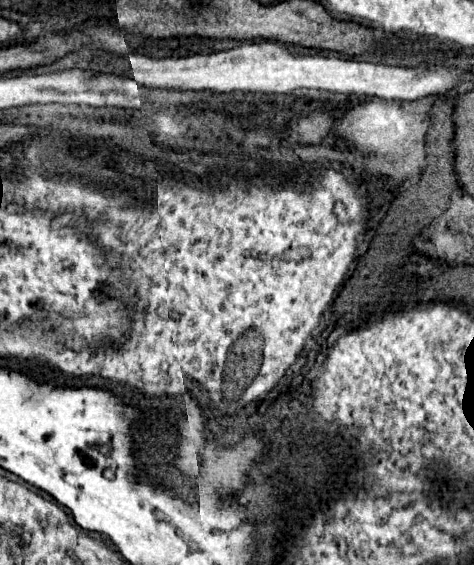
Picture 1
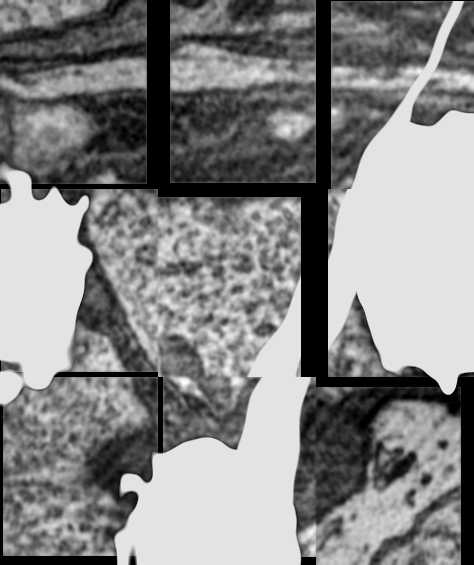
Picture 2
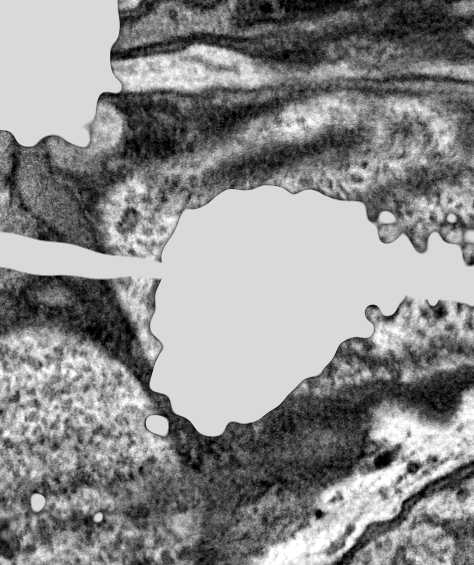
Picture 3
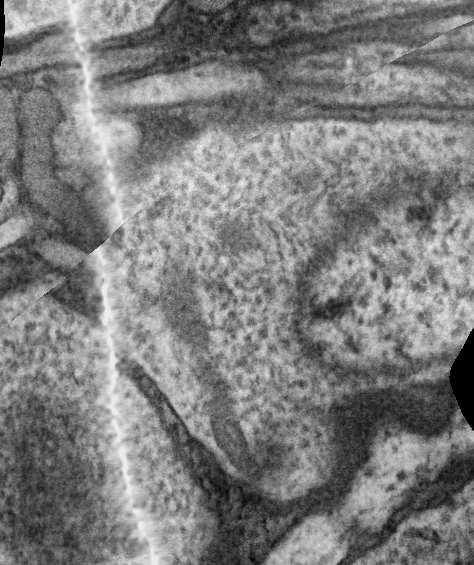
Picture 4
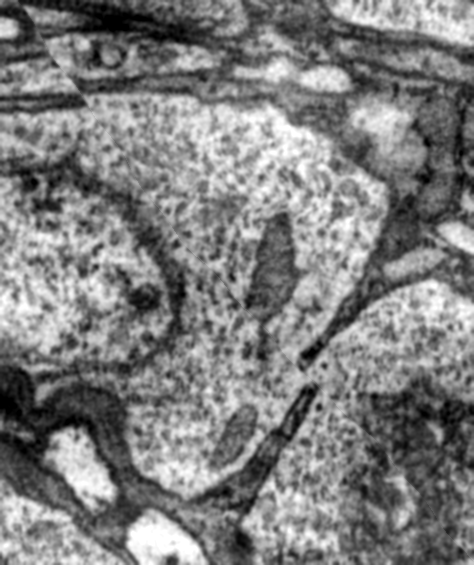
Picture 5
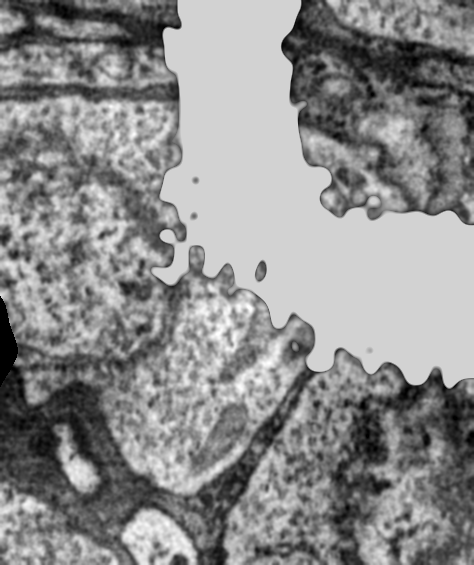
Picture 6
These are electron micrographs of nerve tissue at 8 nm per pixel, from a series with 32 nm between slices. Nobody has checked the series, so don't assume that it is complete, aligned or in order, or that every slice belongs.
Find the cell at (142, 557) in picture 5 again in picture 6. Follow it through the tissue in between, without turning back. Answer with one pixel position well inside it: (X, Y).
(160, 546)

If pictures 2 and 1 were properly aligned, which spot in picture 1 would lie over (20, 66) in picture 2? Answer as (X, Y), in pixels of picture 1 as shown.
(418, 66)

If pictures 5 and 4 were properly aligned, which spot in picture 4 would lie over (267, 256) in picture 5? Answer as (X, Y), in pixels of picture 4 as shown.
(188, 283)

